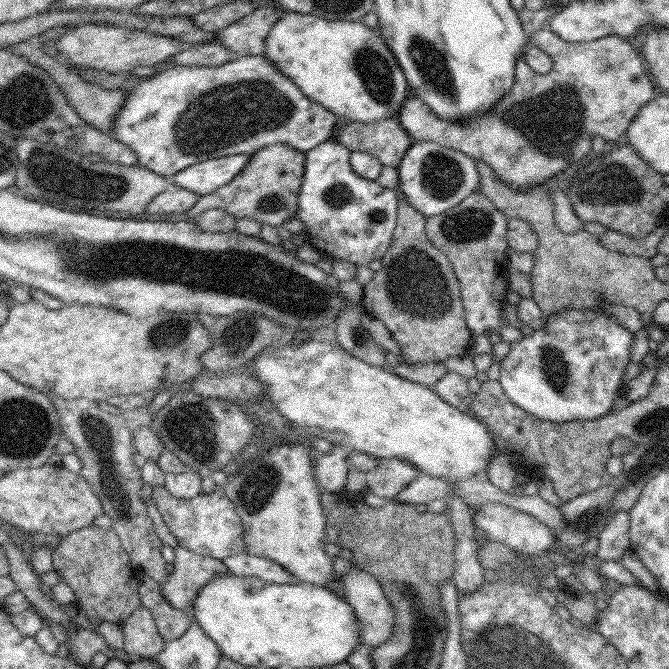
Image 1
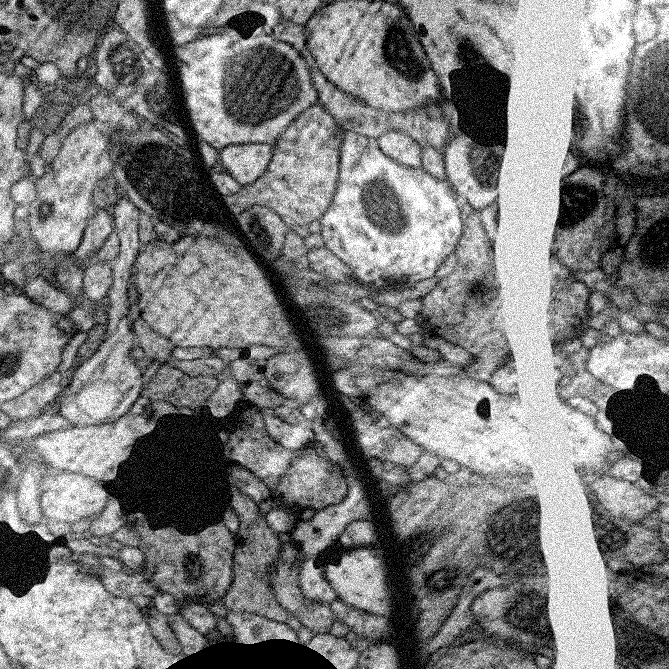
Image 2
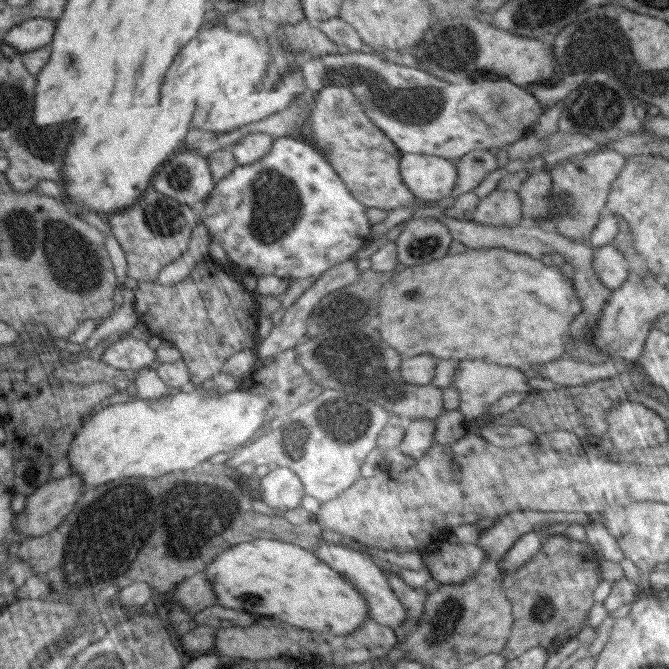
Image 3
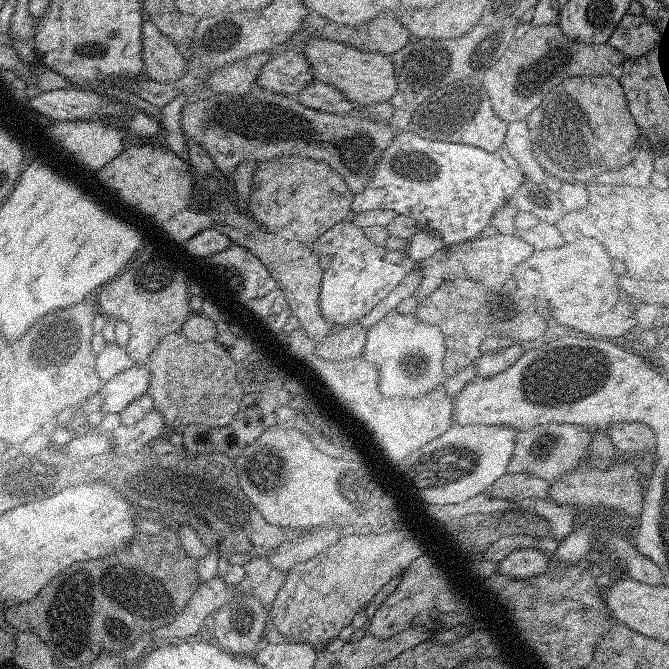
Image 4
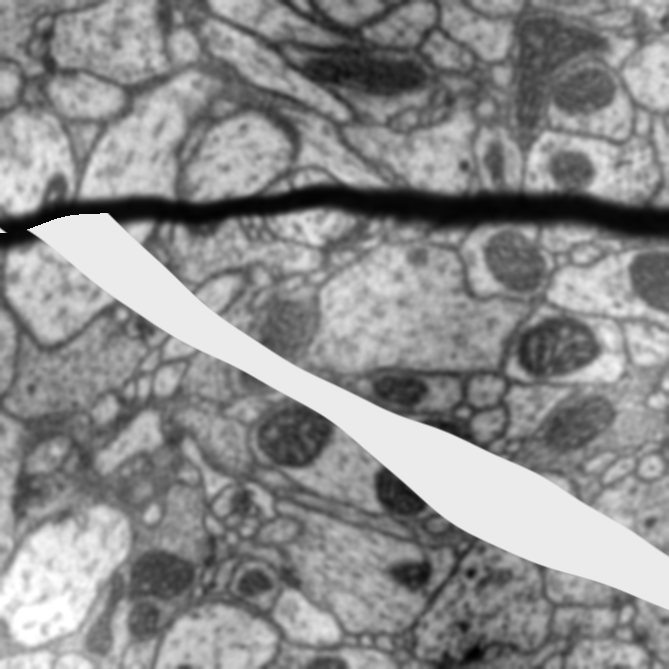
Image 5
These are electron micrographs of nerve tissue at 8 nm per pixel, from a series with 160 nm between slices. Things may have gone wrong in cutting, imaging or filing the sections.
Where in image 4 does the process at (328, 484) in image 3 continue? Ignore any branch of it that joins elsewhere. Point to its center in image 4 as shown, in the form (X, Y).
(282, 473)

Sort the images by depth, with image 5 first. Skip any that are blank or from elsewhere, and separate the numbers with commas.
5, 4, 3, 2, 1

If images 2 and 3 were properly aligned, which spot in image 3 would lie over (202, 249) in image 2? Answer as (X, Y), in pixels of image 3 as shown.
(520, 265)

